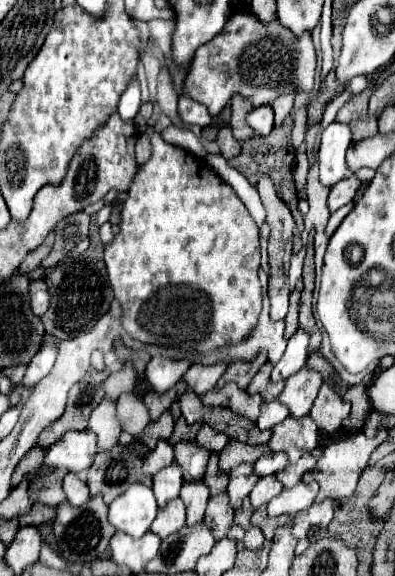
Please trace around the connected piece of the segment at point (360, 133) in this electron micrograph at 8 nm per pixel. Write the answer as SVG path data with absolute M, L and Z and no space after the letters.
M369 83L369 87L367 87L363 93L353 95L353 97L339 109L337 119L335 119L335 121L339 121L339 123L345 123L345 125L351 127L351 133L353 133L353 139L355 139L355 141L377 135L377 117L371 115L369 109L367 109L371 91L373 91L373 83Z

